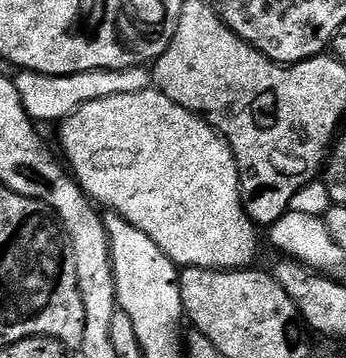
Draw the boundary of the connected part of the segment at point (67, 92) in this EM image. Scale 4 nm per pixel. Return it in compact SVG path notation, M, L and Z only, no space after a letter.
M148 69L131 70L81 70L73 74L66 72L63 76L50 74L31 74L21 72L16 75L17 91L23 100L23 108L29 113L34 123L60 123L75 113L80 106L91 100L103 100L107 96L123 96L127 92L143 92L150 89L151 74Z

